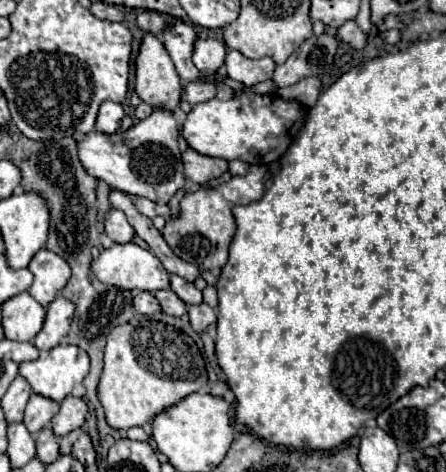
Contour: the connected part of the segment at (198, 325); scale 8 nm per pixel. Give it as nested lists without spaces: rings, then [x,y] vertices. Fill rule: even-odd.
[[[201,303],[201,305],[189,305],[189,307],[187,307],[187,313],[189,313],[191,327],[193,327],[193,331],[197,331],[197,333],[205,331],[211,323],[217,321],[215,311],[213,311],[207,303]]]

